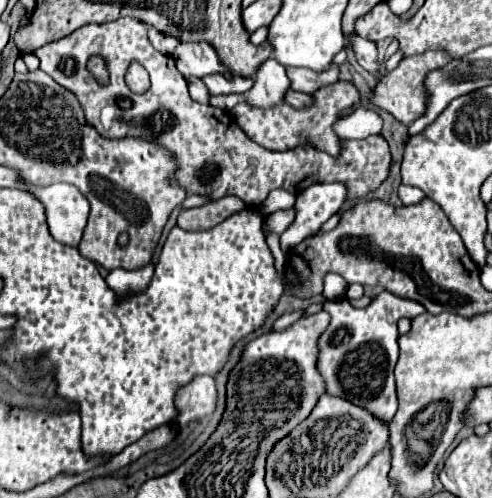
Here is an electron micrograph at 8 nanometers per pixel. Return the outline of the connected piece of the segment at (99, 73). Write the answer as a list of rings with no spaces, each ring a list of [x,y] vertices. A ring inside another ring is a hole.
[[[93,55],[89,61],[87,61],[87,71],[95,77],[95,81],[99,85],[107,85],[109,83],[109,71],[107,71],[107,61],[99,55]]]

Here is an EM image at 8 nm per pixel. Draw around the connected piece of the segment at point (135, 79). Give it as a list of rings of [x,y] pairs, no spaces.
[[[133,63],[127,71],[127,85],[133,93],[143,93],[149,89],[149,74],[143,67]]]

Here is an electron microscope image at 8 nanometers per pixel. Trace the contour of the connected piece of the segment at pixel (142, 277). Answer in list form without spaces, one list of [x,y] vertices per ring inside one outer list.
[[[153,263],[143,265],[139,269],[115,269],[113,273],[107,275],[107,285],[111,289],[115,289],[117,293],[125,293],[125,291],[139,291],[145,289],[145,285],[151,281],[153,275]]]

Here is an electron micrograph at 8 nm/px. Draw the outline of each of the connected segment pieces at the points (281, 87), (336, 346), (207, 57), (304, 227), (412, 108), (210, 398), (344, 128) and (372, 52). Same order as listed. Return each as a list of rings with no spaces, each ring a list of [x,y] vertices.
[[[267,59],[257,73],[255,85],[241,93],[241,95],[217,95],[211,97],[211,105],[231,111],[239,103],[247,103],[251,107],[261,107],[261,109],[273,109],[281,103],[285,103],[285,95],[289,91],[289,79],[285,69],[275,63],[273,59]]]
[[[381,291],[365,309],[355,309],[347,299],[341,299],[325,301],[323,311],[331,315],[331,321],[317,341],[317,369],[325,379],[327,393],[343,397],[353,405],[367,409],[381,423],[391,423],[397,411],[393,379],[393,369],[399,355],[397,321],[399,317],[415,319],[427,309],[413,299],[403,299],[389,291]]]
[[[179,43],[173,59],[177,63],[177,69],[185,77],[203,77],[207,73],[223,73],[223,65],[219,65],[217,53],[207,43]]]
[[[329,183],[329,185],[313,185],[311,189],[305,189],[299,193],[297,203],[295,203],[295,221],[291,227],[281,235],[281,249],[289,251],[303,237],[309,237],[319,231],[319,227],[339,211],[343,205],[345,189],[339,183]]]
[[[433,51],[433,53],[423,53],[419,57],[405,57],[395,71],[387,73],[379,83],[377,87],[371,91],[371,105],[379,107],[379,109],[385,109],[389,111],[395,119],[399,119],[401,123],[405,125],[411,125],[411,121],[415,121],[415,117],[423,115],[423,109],[425,109],[425,103],[427,103],[427,97],[423,93],[423,81],[425,81],[425,75],[427,71],[431,69],[437,69],[439,65],[451,61],[451,57],[447,57],[447,53],[439,53],[439,51]]]
[[[195,377],[193,383],[185,385],[177,397],[179,427],[187,427],[191,421],[211,417],[217,409],[217,385],[213,377]]]
[[[357,109],[349,117],[335,123],[335,133],[341,139],[363,139],[381,131],[381,117],[373,109]]]
[[[351,33],[351,37],[347,37],[347,45],[353,49],[357,63],[367,69],[369,73],[375,73],[377,69],[377,45],[375,41],[369,41],[357,33]]]

